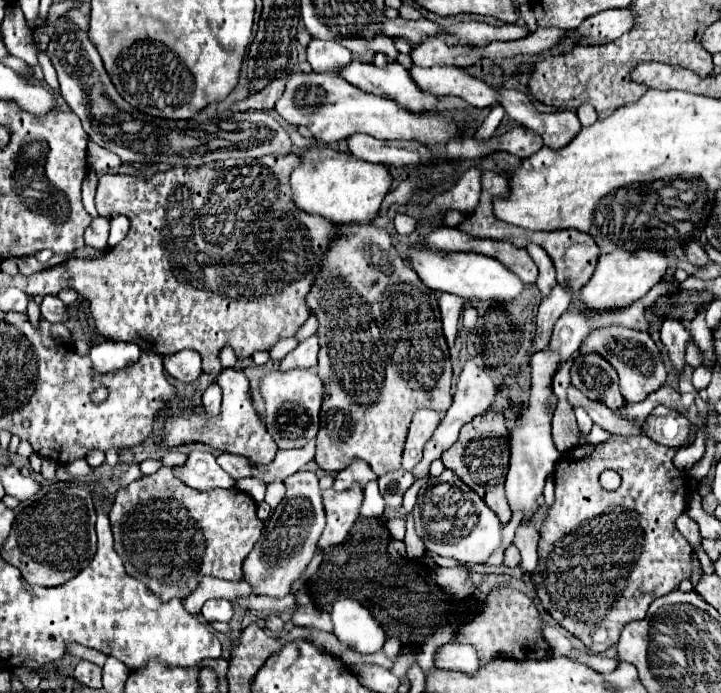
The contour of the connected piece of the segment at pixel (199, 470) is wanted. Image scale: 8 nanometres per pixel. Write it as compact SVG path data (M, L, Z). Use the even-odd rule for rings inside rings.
M194 450L188 454L180 470L182 480L198 490L214 490L214 488L234 488L234 480L220 468L216 456L212 452Z

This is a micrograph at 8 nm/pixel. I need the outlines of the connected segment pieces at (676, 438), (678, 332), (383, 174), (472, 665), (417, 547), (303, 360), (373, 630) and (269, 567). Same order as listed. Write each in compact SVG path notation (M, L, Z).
M658 406L654 414L648 416L644 432L658 444L664 446L682 446L688 438L688 418L676 410Z
M666 318L664 324L662 324L662 328L660 328L660 338L662 338L664 346L668 348L670 360L674 362L674 366L680 372L682 366L684 366L684 348L686 348L686 342L690 340L686 328L682 326L680 320Z
M328 146L300 150L304 162L290 174L292 200L302 212L318 214L334 224L372 224L384 196L390 192L390 172L384 164L358 160Z
M450 642L450 644L444 644L442 648L436 650L436 654L434 654L434 664L436 664L436 668L460 670L460 672L466 672L468 676L472 676L474 672L478 672L478 668L480 668L484 662L482 662L480 656L476 654L474 646Z
M412 513L407 516L404 543L406 545L406 553L409 559L417 559L425 554L425 545L416 533L414 516Z
M318 334L306 338L300 342L290 354L284 356L280 362L280 370L290 370L290 368L310 368L318 364L318 352L320 352L320 340Z
M348 598L338 600L332 606L330 616L334 624L334 636L342 644L354 648L360 654L374 654L382 650L386 634L362 604Z
M300 470L284 480L286 496L276 506L264 526L262 538L256 542L248 558L244 560L244 578L252 584L254 592L264 596L286 596L292 582L304 572L306 564L318 550L318 540L326 528L322 490L318 486L318 476L308 470Z

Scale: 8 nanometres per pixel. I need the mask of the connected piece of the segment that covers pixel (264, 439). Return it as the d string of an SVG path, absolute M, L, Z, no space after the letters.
M224 368L218 376L218 384L222 388L220 420L194 420L192 412L182 412L182 420L180 420L180 416L176 416L166 422L164 446L178 446L184 442L204 442L216 450L224 450L230 454L242 454L252 464L270 462L274 458L274 454L278 452L278 446L274 444L272 436L266 432L264 420L256 414L256 410L250 404L248 378L244 376L242 370Z

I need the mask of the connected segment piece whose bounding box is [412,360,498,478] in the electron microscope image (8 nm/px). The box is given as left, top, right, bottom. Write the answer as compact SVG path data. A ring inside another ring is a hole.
M466 360L464 368L462 368L462 372L460 372L460 378L458 378L458 382L456 382L454 402L452 402L452 406L444 412L442 424L438 426L438 430L434 432L434 436L428 440L428 444L426 444L426 448L424 448L424 458L422 458L422 462L420 462L420 464L414 468L414 472L412 472L414 478L420 478L420 476L424 476L424 474L428 472L432 460L440 458L440 454L442 454L444 450L448 450L448 448L458 440L460 428L462 428L464 424L472 422L474 416L486 412L486 410L494 404L496 394L498 394L498 386L494 384L494 380L492 380L484 370L480 370L472 360Z

